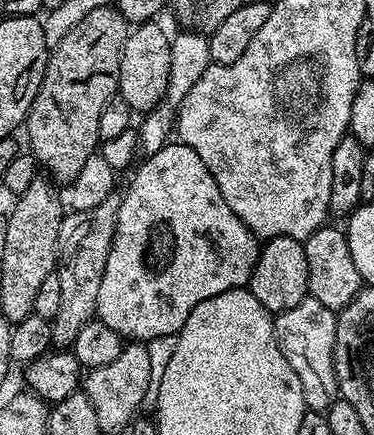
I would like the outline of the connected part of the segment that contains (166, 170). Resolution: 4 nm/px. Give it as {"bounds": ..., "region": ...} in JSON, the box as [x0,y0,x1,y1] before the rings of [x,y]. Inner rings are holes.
{"bounds":[96,140,259,340],"region":[[[173,140],[159,152],[148,155],[144,161],[138,168],[137,175],[130,180],[129,187],[121,194],[121,207],[113,237],[115,248],[111,248],[107,256],[107,268],[103,268],[103,284],[99,284],[97,301],[96,317],[107,324],[111,332],[120,334],[125,340],[148,340],[180,334],[195,304],[203,304],[203,300],[211,300],[211,296],[219,296],[219,292],[248,287],[259,253],[257,235],[250,232],[247,224],[243,224],[243,220],[239,220],[231,208],[227,208],[219,192],[219,184],[215,184],[211,172],[207,172],[207,164],[199,160],[190,146],[180,140]],[[161,218],[173,224],[177,248],[165,252],[159,266],[141,266],[139,248],[145,238],[145,230]],[[141,268],[151,270],[153,274],[143,276]]]}

